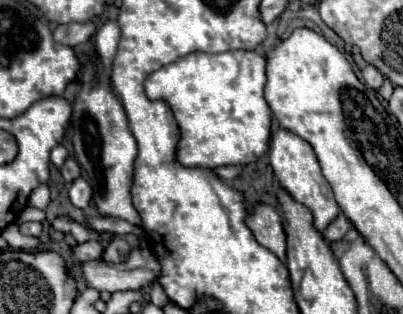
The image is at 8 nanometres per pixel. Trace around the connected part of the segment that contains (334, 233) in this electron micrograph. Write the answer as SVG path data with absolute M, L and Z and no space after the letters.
M331 222L331 224L323 230L323 236L325 236L329 242L333 242L333 240L341 240L341 238L345 236L345 228L337 226L337 222Z

